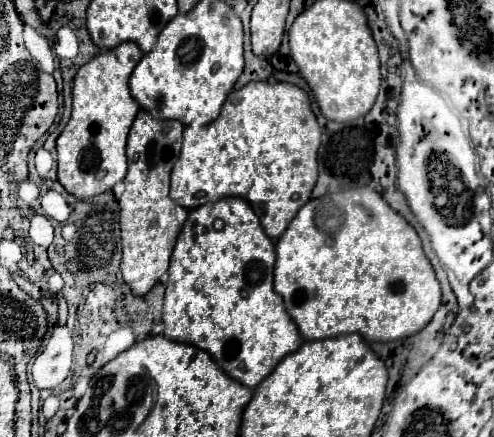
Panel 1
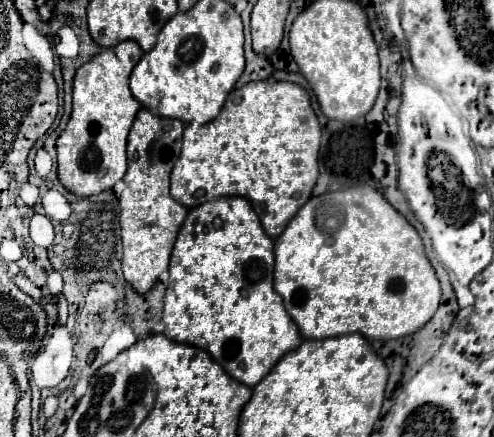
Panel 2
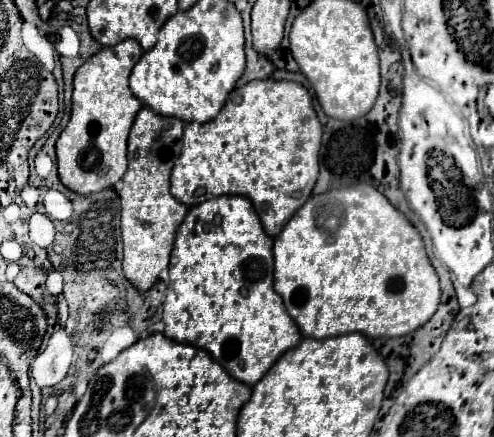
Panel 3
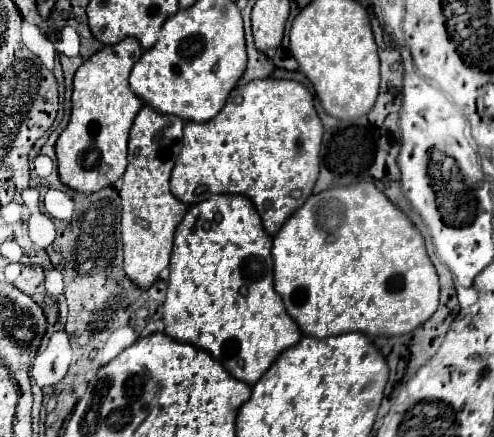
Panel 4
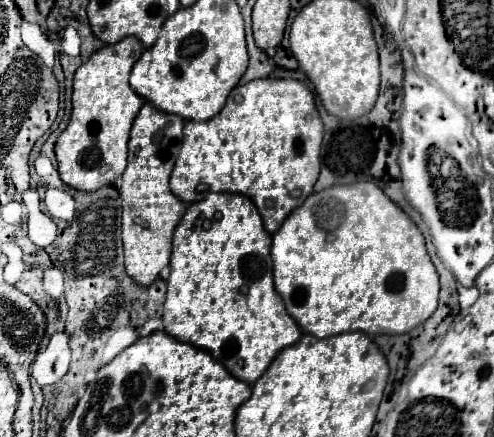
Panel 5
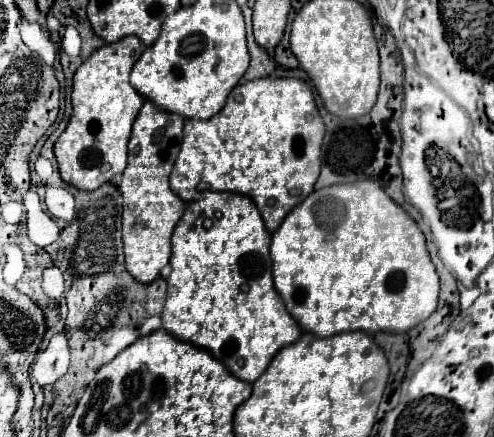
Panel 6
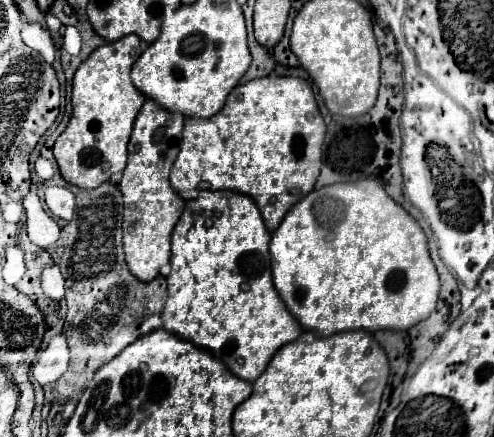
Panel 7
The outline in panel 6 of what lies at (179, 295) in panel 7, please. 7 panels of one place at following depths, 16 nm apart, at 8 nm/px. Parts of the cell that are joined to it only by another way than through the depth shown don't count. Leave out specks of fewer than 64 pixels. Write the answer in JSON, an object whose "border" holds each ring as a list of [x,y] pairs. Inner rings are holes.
{"border":[[[204,192],[200,200],[188,202],[172,234],[169,262],[172,272],[167,278],[167,298],[162,312],[164,330],[200,348],[210,348],[208,352],[212,352],[216,360],[246,382],[254,382],[266,370],[274,354],[286,344],[296,342],[302,334],[272,282],[270,236],[252,200],[236,192]]]}

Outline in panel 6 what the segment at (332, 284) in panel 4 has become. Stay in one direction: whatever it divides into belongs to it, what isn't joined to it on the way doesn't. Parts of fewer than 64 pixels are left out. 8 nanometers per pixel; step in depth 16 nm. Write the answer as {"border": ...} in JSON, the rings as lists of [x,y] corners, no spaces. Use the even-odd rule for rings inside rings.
{"border":[[[376,180],[334,184],[308,194],[272,234],[270,256],[274,286],[286,310],[298,320],[304,332],[316,336],[332,336],[348,330],[364,330],[368,334],[380,330],[406,332],[436,310],[438,272],[430,260],[426,236]]]}

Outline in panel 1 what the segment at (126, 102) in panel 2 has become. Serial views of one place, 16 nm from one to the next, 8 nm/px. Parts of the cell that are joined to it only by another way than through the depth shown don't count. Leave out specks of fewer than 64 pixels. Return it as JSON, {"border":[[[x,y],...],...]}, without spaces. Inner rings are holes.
{"border":[[[134,42],[102,50],[74,76],[72,118],[56,140],[58,180],[76,198],[92,198],[112,190],[126,174],[126,138],[140,110],[130,94],[128,78],[140,62],[142,50]]]}

